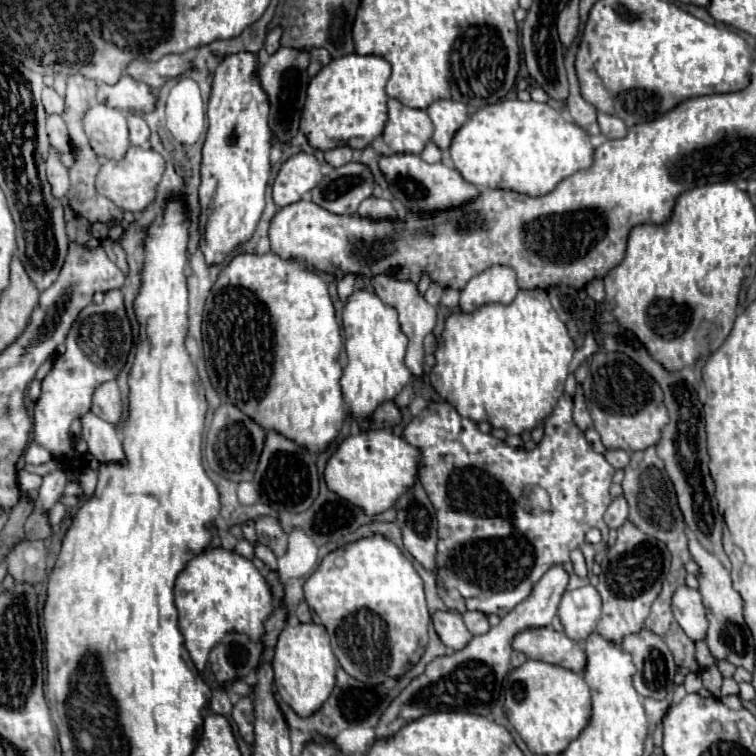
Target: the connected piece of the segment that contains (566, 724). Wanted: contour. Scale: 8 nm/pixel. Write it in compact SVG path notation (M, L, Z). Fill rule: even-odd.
M528 659L504 681L504 713L528 749L536 755L560 755L590 721L590 687L584 677L558 665Z

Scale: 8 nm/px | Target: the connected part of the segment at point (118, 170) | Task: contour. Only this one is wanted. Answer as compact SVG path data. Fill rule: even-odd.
M130 147L126 157L120 161L104 161L96 177L96 189L100 195L108 197L116 207L118 205L152 205L156 199L156 187L162 179L166 161L160 153L142 147Z

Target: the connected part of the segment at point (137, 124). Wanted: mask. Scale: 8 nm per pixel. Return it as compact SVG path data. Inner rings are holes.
M128 113L128 129L132 145L146 145L150 139L150 127L140 113Z

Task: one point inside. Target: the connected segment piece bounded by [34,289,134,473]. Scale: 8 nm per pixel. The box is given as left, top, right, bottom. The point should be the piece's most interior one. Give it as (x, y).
(98, 345)

